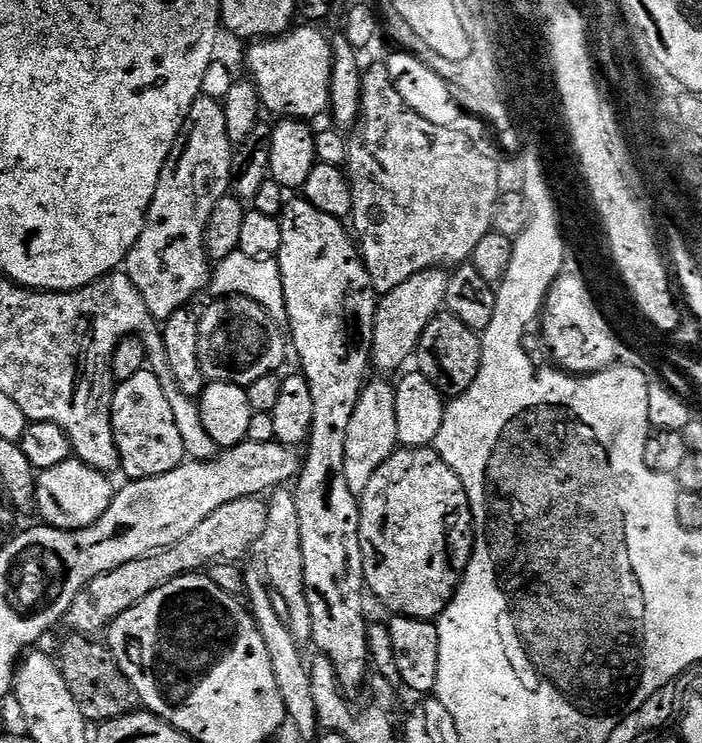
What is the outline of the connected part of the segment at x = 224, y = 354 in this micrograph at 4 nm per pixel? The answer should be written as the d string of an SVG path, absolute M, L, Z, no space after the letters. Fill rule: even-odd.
M225 296L211 303L203 309L198 334L200 369L205 381L247 386L258 382L258 378L279 373L284 359L290 356L285 329L258 302L245 296Z

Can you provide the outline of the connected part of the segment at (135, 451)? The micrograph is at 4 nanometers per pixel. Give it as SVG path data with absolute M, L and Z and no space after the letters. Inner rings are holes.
M145 370L134 374L134 378L119 381L115 385L113 394L112 426L114 442L117 444L120 455L120 468L128 480L145 480L154 478L158 474L166 474L174 470L178 465L185 463L186 453L182 434L178 430L178 422L174 418L174 410L164 393L162 382L156 377L156 373Z

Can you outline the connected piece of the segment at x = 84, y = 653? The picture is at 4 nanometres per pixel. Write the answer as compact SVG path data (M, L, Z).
M84 634L68 636L60 646L59 666L82 716L87 718L89 723L101 724L135 711L139 705L136 691L107 645L98 644L92 641L95 639Z

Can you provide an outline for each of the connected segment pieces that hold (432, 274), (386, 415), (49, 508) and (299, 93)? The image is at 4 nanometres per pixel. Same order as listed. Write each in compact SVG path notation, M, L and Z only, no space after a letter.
M442 268L422 270L422 274L414 274L414 278L406 278L402 286L394 286L394 290L383 293L376 305L374 318L374 338L372 339L372 364L380 367L384 374L392 374L395 368L403 369L404 363L411 361L420 345L426 326L435 316L445 311L446 290L449 273Z
M369 379L365 383L362 394L358 398L358 406L354 406L354 414L350 417L350 427L346 430L346 482L356 497L370 486L370 478L398 451L398 406L396 405L396 384L391 379Z
M77 458L58 462L58 466L45 468L37 475L36 512L50 528L64 528L67 532L88 528L110 510L110 502L116 497L117 490L112 480L109 473L100 472Z
M299 26L293 27L291 30L284 33L283 36L273 36L271 38L265 38L259 42L253 43L252 48L248 52L248 72L247 75L256 84L257 90L260 92L260 103L265 109L268 108L273 112L276 118L295 118L307 122L314 121L315 116L320 116L329 111L328 103L330 102L330 76L332 74L332 40L329 37L324 37L319 32L319 27L316 26L302 26L306 28L299 28Z

